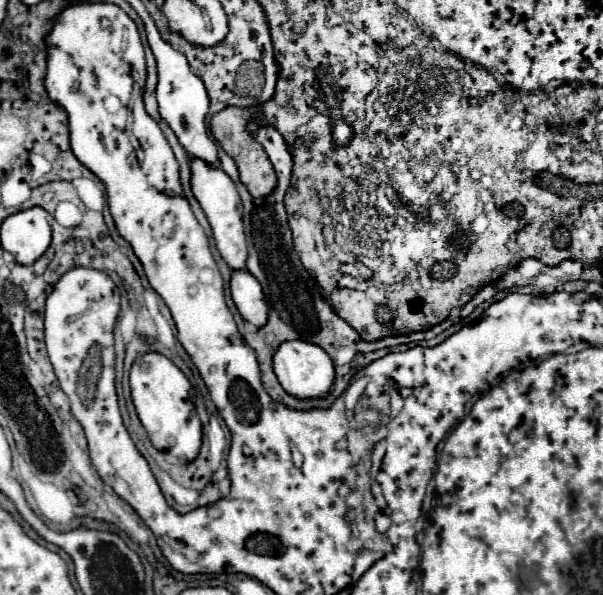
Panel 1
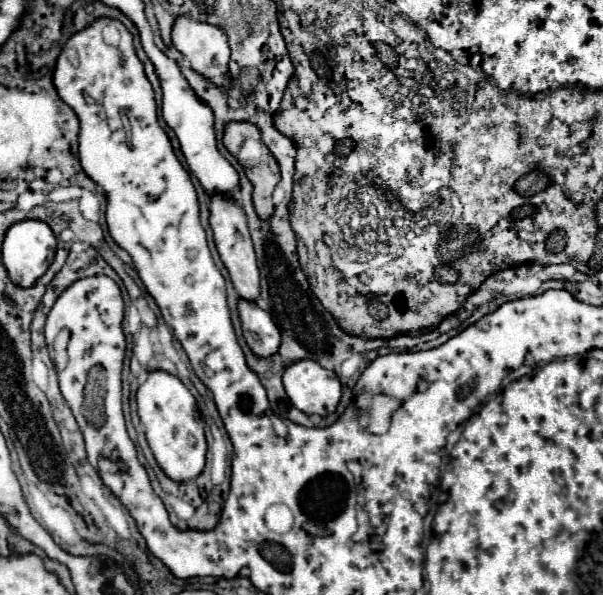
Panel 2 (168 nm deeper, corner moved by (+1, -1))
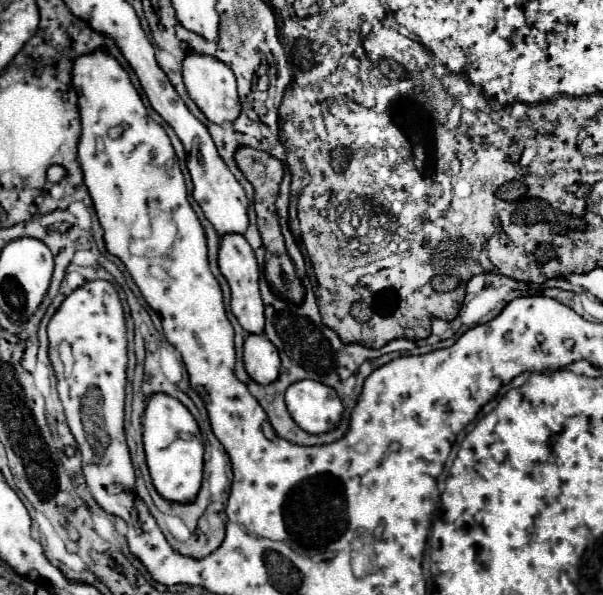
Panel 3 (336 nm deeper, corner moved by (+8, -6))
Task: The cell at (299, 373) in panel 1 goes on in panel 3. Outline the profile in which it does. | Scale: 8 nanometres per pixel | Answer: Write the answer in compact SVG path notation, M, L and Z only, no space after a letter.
M315 380L291 384L285 392L285 402L291 418L309 434L331 432L343 418L343 404L335 390Z

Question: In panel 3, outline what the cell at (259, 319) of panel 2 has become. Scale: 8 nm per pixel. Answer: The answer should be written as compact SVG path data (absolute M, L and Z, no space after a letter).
M251 334L245 342L245 370L257 384L271 384L279 378L279 352L265 338Z

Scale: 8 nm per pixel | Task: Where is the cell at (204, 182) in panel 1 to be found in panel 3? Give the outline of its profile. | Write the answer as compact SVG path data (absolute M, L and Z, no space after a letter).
M227 234L221 238L219 246L219 268L221 274L227 278L231 286L231 312L239 320L245 332L249 334L263 334L263 300L259 294L259 266L253 254L253 248L247 244L247 240L239 234Z

